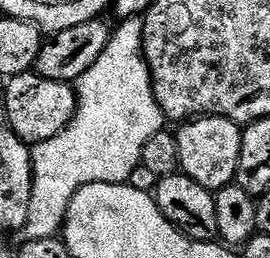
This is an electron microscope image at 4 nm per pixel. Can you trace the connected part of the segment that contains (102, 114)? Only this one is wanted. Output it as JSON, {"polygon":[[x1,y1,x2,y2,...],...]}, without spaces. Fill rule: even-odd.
{"polygon":[[139,16,121,20,115,25,112,40,102,50,98,62,75,81,76,116,57,136,32,148,32,189,26,210,26,226,22,230,24,240,60,236,70,202,78,190,88,184,126,184,131,174,140,166,142,150,154,134,165,127,166,121,154,98,148,64,144,61,144,22]]}

